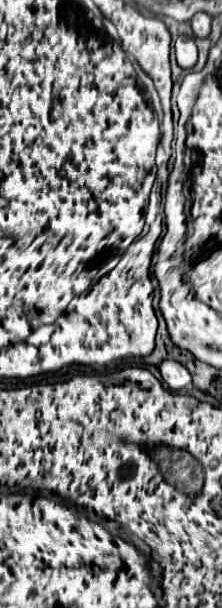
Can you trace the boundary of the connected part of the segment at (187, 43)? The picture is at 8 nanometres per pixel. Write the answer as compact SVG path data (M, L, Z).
M179 37L175 41L175 55L181 69L191 69L197 63L197 45L191 37Z

